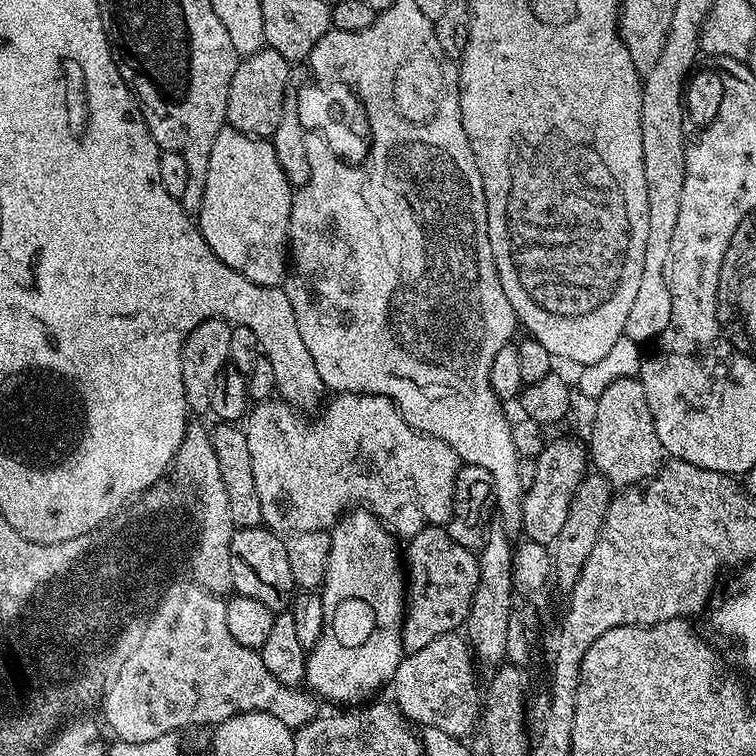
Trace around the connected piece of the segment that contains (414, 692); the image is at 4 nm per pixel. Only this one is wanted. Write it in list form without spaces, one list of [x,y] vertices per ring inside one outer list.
[[[453,634],[434,638],[434,642],[429,642],[427,646],[422,646],[422,650],[410,652],[400,661],[400,672],[408,685],[404,692],[412,696],[412,704],[403,705],[402,711],[409,721],[417,720],[420,726],[424,728],[437,728],[446,730],[446,734],[451,736],[467,737],[467,732],[472,727],[477,727],[478,721],[482,716],[482,692],[476,688],[476,672],[472,669],[474,665],[474,656],[470,651],[470,645],[463,635]]]

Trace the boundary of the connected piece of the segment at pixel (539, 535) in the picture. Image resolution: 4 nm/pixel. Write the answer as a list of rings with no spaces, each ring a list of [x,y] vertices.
[[[552,440],[544,445],[542,454],[535,456],[534,482],[525,491],[521,502],[522,532],[527,539],[552,546],[558,538],[576,488],[590,468],[588,449],[576,440]]]

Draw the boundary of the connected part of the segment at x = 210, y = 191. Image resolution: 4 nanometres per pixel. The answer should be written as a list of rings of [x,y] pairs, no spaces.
[[[227,126],[221,128],[210,149],[210,170],[206,170],[206,190],[198,213],[203,243],[208,245],[208,251],[218,254],[230,270],[238,270],[238,274],[250,278],[250,282],[271,288],[283,285],[290,264],[288,223],[293,195],[294,189],[278,164],[278,154],[274,154],[271,139],[247,136]]]

